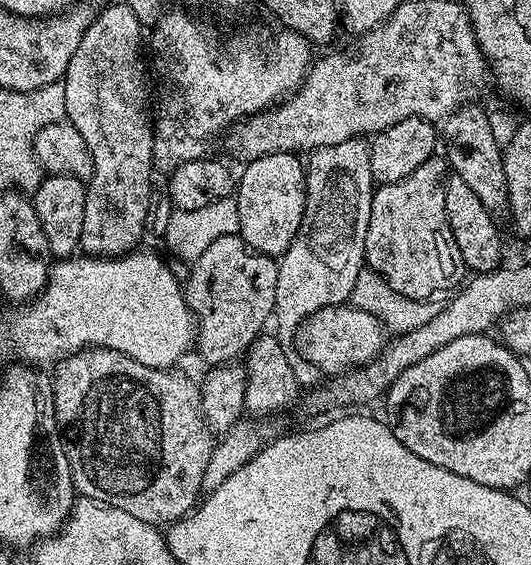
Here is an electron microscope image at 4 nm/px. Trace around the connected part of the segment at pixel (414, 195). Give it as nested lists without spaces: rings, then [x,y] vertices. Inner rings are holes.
[[[434,156],[419,164],[411,176],[374,189],[371,224],[367,224],[365,241],[365,266],[405,298],[429,300],[441,296],[437,294],[460,287],[466,277],[465,261],[459,256],[459,244],[455,244],[447,220],[445,179],[450,173],[444,157]]]

